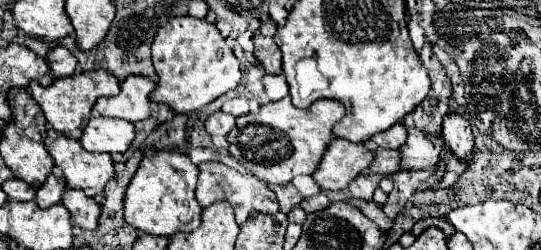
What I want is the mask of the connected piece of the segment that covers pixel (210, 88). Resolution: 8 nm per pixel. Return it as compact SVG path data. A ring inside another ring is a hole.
M171 18L157 30L155 40L151 44L151 54L153 66L159 76L157 88L151 92L151 100L171 106L171 110L175 110L177 114L203 108L225 92L237 88L241 80L239 60L227 46L217 26L207 22L205 18Z

